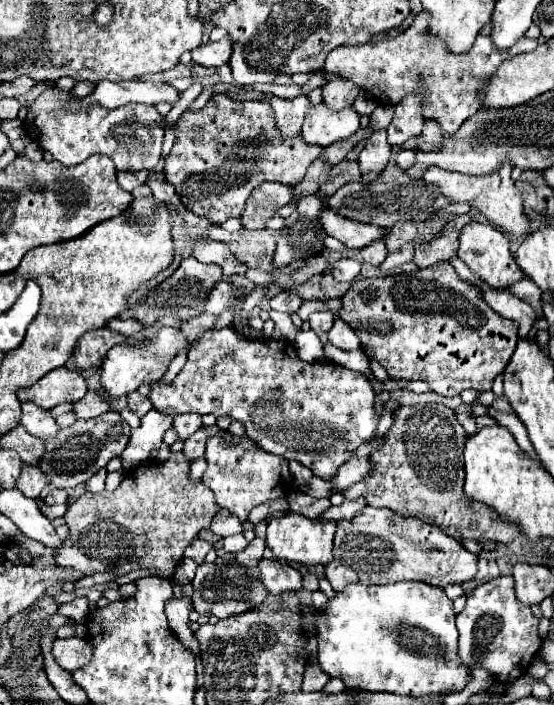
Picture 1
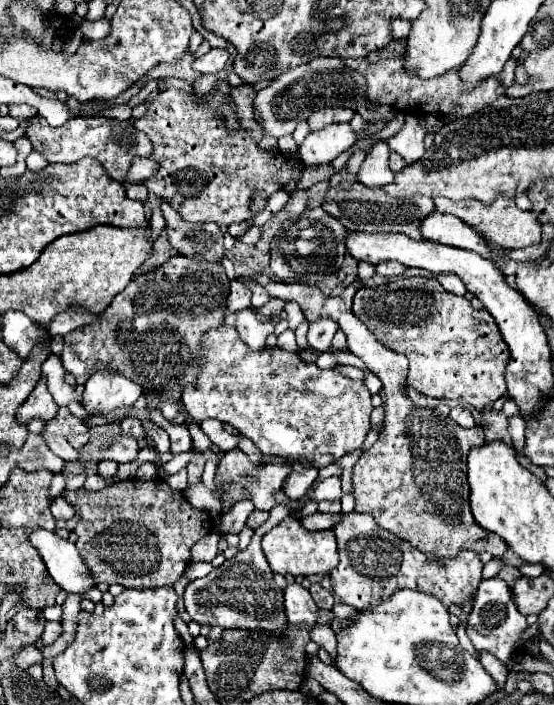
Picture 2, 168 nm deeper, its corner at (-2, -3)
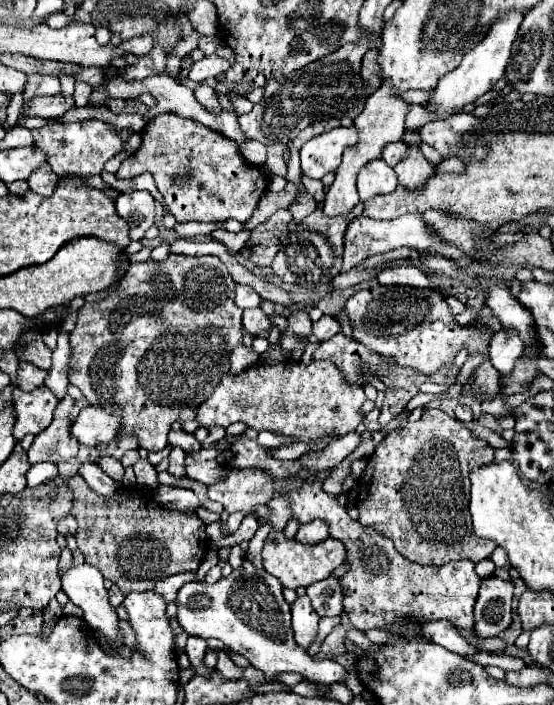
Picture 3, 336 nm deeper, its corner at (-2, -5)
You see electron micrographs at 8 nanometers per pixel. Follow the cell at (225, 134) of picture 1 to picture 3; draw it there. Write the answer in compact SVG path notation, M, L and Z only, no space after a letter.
M160 113L144 125L138 151L122 161L116 177L132 179L144 171L152 173L164 205L176 221L236 219L244 223L270 183L266 173L242 161L232 139L174 113Z

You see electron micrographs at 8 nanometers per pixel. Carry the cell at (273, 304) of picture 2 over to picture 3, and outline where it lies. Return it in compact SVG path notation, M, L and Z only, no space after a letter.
M256 307L256 309L246 309L244 315L242 315L242 325L244 325L244 331L258 337L262 335L264 331L268 331L272 325L270 325L270 319L266 317L266 313Z

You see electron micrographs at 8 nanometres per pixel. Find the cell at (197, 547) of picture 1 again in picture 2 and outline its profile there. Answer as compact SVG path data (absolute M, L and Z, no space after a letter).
M208 533L192 547L192 561L212 561L218 553L218 533Z

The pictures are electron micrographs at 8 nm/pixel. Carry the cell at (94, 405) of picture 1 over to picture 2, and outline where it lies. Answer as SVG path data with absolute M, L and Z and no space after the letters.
M60 407L58 415L52 421L48 421L44 431L52 433L52 435L72 435L72 433L86 433L88 427L86 427L86 423L82 419L74 417L68 411L68 407Z

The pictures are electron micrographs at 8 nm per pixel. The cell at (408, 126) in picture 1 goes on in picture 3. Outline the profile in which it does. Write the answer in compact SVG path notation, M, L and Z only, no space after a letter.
M412 147L410 155L404 161L400 161L394 167L394 171L396 171L398 183L402 187L406 187L408 191L418 191L418 189L426 187L428 179L434 173L434 165L424 159L424 155L420 153L418 147Z

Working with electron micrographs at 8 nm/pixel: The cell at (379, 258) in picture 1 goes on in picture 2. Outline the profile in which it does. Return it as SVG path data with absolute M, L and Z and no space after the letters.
M384 261L380 265L376 265L376 273L378 275L384 275L384 277L396 277L396 275L402 275L404 273L404 265L400 265L398 261Z

